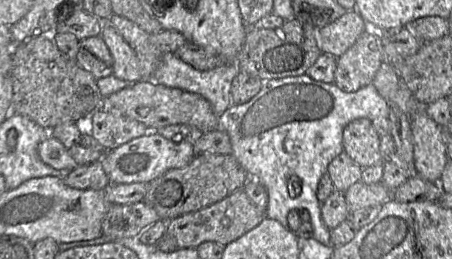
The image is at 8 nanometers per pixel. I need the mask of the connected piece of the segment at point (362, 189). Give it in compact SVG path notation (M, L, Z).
M361 180L344 191L350 213L370 206L381 206L392 198L390 191L381 182L366 184Z

